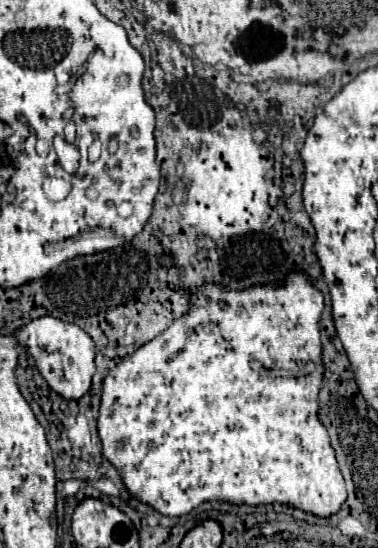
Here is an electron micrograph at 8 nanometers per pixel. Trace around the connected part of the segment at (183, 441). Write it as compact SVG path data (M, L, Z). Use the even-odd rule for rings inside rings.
M292 274L284 286L254 286L252 290L242 290L242 292L226 292L220 290L220 286L210 284L210 304L204 306L208 312L200 324L192 324L186 320L186 316L174 320L162 336L156 340L150 340L150 344L144 344L138 348L130 358L120 362L116 370L110 370L108 376L104 378L102 386L102 400L100 400L100 418L98 418L98 434L102 440L102 454L108 458L122 474L122 480L126 488L142 502L150 504L156 508L160 514L166 516L184 516L188 514L194 506L206 500L226 500L232 504L268 504L268 502L286 502L294 508L302 508L304 512L312 512L318 516L330 516L338 512L340 504L346 498L344 490L344 478L336 466L336 458L332 454L332 446L328 442L328 432L320 424L316 410L308 410L306 406L298 404L298 392L290 394L288 400L286 394L282 396L282 404L278 398L278 386L280 380L284 380L280 374L282 372L292 372L300 364L306 362L318 362L320 358L320 330L318 330L318 320L324 308L324 298L322 294L310 284L310 280L304 274ZM282 408L286 408L292 416L296 416L296 424L292 424L290 430L282 428Z

